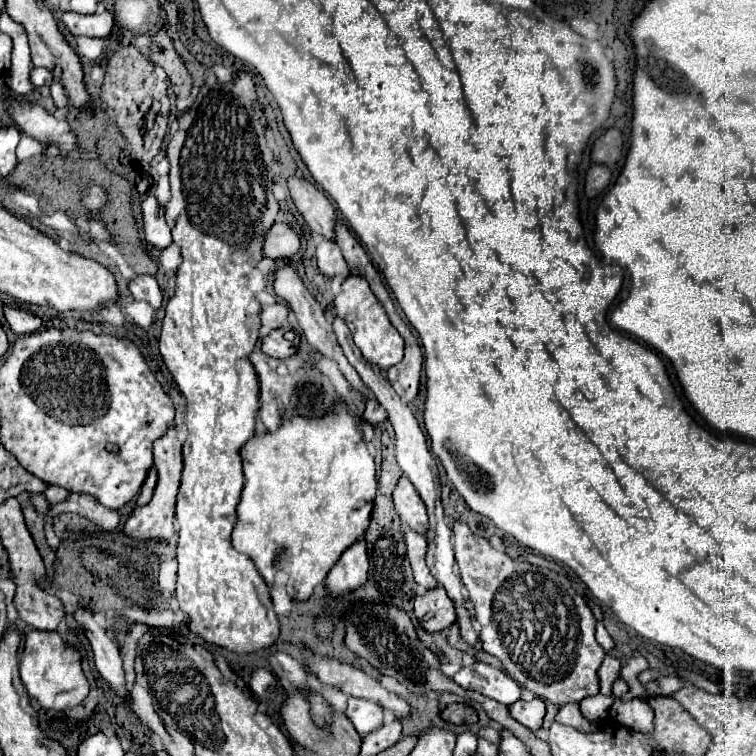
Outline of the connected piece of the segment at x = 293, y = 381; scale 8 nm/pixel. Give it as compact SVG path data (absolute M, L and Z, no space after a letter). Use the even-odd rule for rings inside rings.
M253 352L251 362L259 374L261 380L261 410L259 410L259 420L267 426L269 432L279 430L279 424L283 422L283 416L293 418L293 416L311 416L311 418L321 418L325 414L331 414L337 404L343 402L341 394L335 390L331 384L329 376L323 374L317 366L303 362L297 356L289 356L285 360L269 358L263 352Z

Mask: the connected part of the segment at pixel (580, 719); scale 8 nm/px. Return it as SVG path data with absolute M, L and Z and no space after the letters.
M577 704L561 706L559 712L557 712L557 718L555 718L555 720L561 722L561 724L567 724L567 726L573 726L573 728L577 728L577 730L583 732L583 734L597 732L597 724L591 722L591 720L587 720L587 718L581 714L581 710L579 710Z

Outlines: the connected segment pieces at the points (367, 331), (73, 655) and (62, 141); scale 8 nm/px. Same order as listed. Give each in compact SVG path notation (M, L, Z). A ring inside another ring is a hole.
M349 276L343 282L341 292L335 296L333 304L335 304L337 316L343 318L343 322L349 326L349 330L353 334L353 342L361 350L361 354L365 356L367 362L373 362L381 370L387 370L387 368L399 364L399 360L403 360L403 352L405 352L403 338L395 330L395 326L389 322L383 306L371 292L367 280L359 278L359 276Z
M29 630L25 634L25 648L21 652L21 680L31 698L39 702L45 710L65 712L79 706L89 694L89 682L81 668L81 652L67 644L59 632Z
M9 102L9 114L27 136L39 140L43 146L57 146L59 156L67 156L71 150L75 150L75 134L71 132L69 124L65 120L57 120L41 106Z

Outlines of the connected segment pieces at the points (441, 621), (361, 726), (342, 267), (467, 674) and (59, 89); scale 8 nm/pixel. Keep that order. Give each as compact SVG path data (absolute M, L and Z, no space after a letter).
M433 588L417 594L413 610L425 632L439 632L455 622L453 602L449 600L447 592L443 592L443 588Z
M351 696L345 714L359 734L369 734L383 724L383 708L371 700Z
M329 240L319 242L319 246L317 246L317 264L319 264L321 274L327 276L327 278L335 278L335 276L347 278L351 274L339 246L331 244Z
M475 662L471 666L461 668L453 676L453 682L461 688L481 692L483 696L489 696L505 706L517 702L521 694L521 688L519 684L515 684L515 680L511 680L503 670L483 662Z
M59 66L54 68L54 78L50 86L51 96L57 108L64 108L68 102L63 85L60 83L61 72Z

